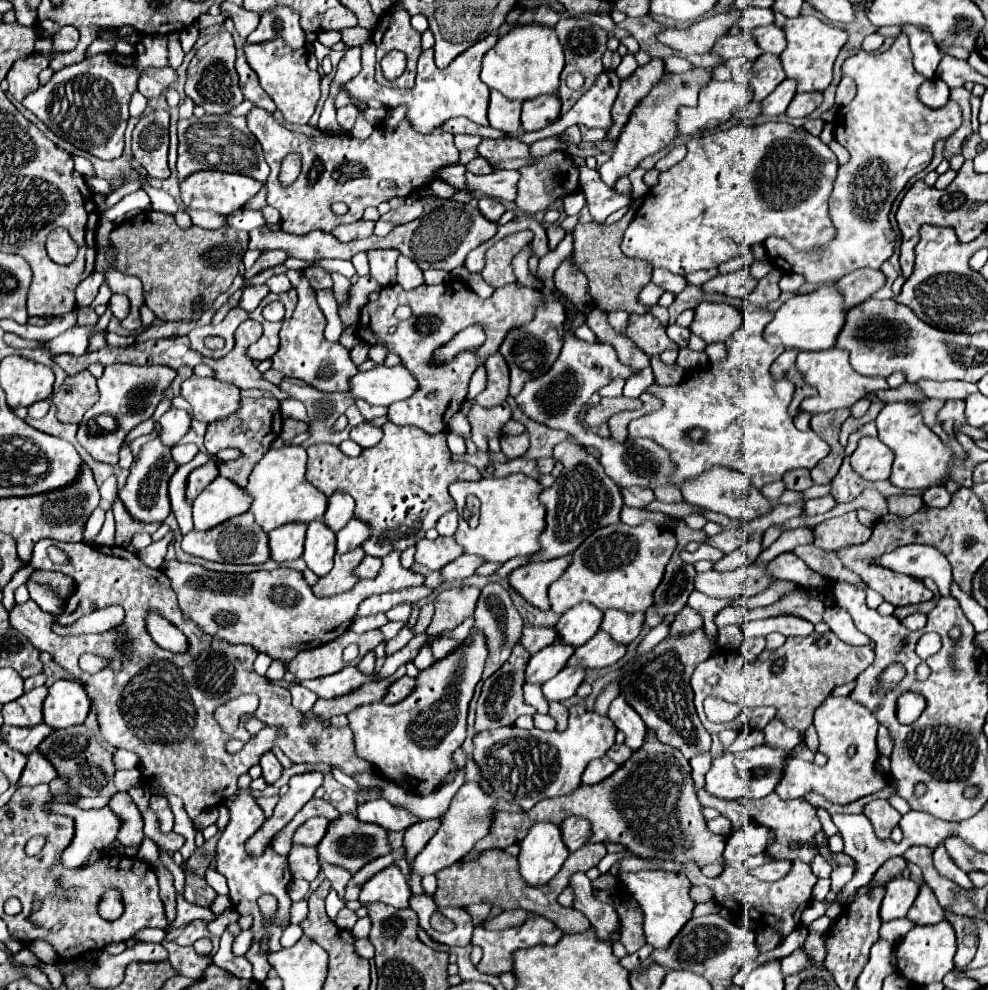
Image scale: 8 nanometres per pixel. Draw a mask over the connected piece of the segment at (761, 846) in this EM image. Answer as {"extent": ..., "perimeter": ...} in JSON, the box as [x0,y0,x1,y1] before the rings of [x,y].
{"extent":[679,823,817,943],"perimeter":[[[749,823],[743,829],[739,829],[739,831],[735,831],[735,833],[731,833],[727,837],[725,869],[723,869],[721,877],[715,877],[715,879],[703,877],[701,869],[697,867],[695,861],[683,863],[679,873],[687,875],[687,879],[693,885],[707,885],[707,887],[711,887],[713,897],[715,897],[715,901],[721,907],[727,907],[727,909],[739,909],[739,907],[741,909],[753,909],[753,913],[757,913],[757,915],[765,913],[765,915],[759,915],[759,917],[781,935],[781,943],[783,943],[787,939],[787,935],[791,935],[801,925],[801,913],[803,913],[803,909],[811,901],[811,889],[817,883],[817,877],[813,875],[809,864],[795,860],[791,871],[783,879],[779,879],[775,883],[755,879],[749,873],[745,861],[751,855],[759,855],[759,851],[765,851],[773,841],[775,841],[775,835],[773,835],[773,831],[769,827],[765,827],[761,823]]]}

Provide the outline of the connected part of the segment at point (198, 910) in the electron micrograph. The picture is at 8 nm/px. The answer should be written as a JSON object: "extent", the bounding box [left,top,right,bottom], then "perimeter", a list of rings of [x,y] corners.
{"extent":[169,895,215,931],"perimeter":[[[177,895],[177,919],[173,925],[169,925],[169,931],[177,929],[179,925],[187,923],[189,919],[203,919],[203,921],[213,921],[215,915],[209,911],[209,909],[203,909],[203,907],[193,907],[191,903],[185,901],[183,895]]]}

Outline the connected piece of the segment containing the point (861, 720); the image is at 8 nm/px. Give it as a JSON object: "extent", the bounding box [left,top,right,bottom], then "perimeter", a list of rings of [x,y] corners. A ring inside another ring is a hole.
{"extent":[775,695,889,805],"perimeter":[[[829,695],[815,710],[813,724],[819,739],[818,751],[828,757],[829,763],[825,767],[819,767],[796,757],[785,759],[783,779],[779,781],[779,787],[775,787],[775,793],[781,799],[803,797],[807,791],[815,789],[829,801],[845,805],[865,795],[877,793],[879,789],[889,785],[889,775],[879,775],[875,771],[875,761],[879,757],[875,735],[879,723],[867,707],[855,703],[851,697]],[[849,747],[855,747],[857,751],[853,757],[847,755]]]}

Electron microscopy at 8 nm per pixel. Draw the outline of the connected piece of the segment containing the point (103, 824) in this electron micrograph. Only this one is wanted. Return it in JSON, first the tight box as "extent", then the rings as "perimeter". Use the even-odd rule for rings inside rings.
{"extent":[47,803,123,869],"perimeter":[[[47,803],[47,813],[57,813],[57,815],[67,815],[73,821],[77,821],[75,827],[75,835],[73,841],[69,843],[69,847],[63,851],[61,855],[61,863],[67,869],[75,869],[79,865],[83,865],[83,861],[87,859],[87,855],[93,849],[103,849],[107,847],[111,841],[115,841],[119,827],[123,825],[123,819],[119,819],[119,815],[115,815],[113,811],[109,811],[111,807],[103,807],[103,809],[91,809],[91,811],[83,811],[79,807],[73,805],[61,805],[61,803]]]}

